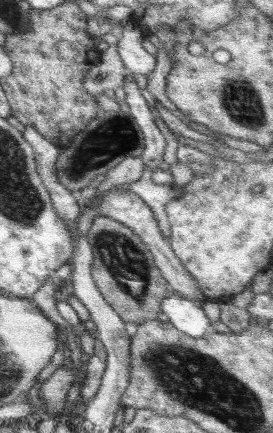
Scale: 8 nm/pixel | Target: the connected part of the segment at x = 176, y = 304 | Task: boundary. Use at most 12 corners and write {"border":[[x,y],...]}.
{"border":[[174,293],[160,307],[169,322],[188,336],[211,332],[205,311]]}

